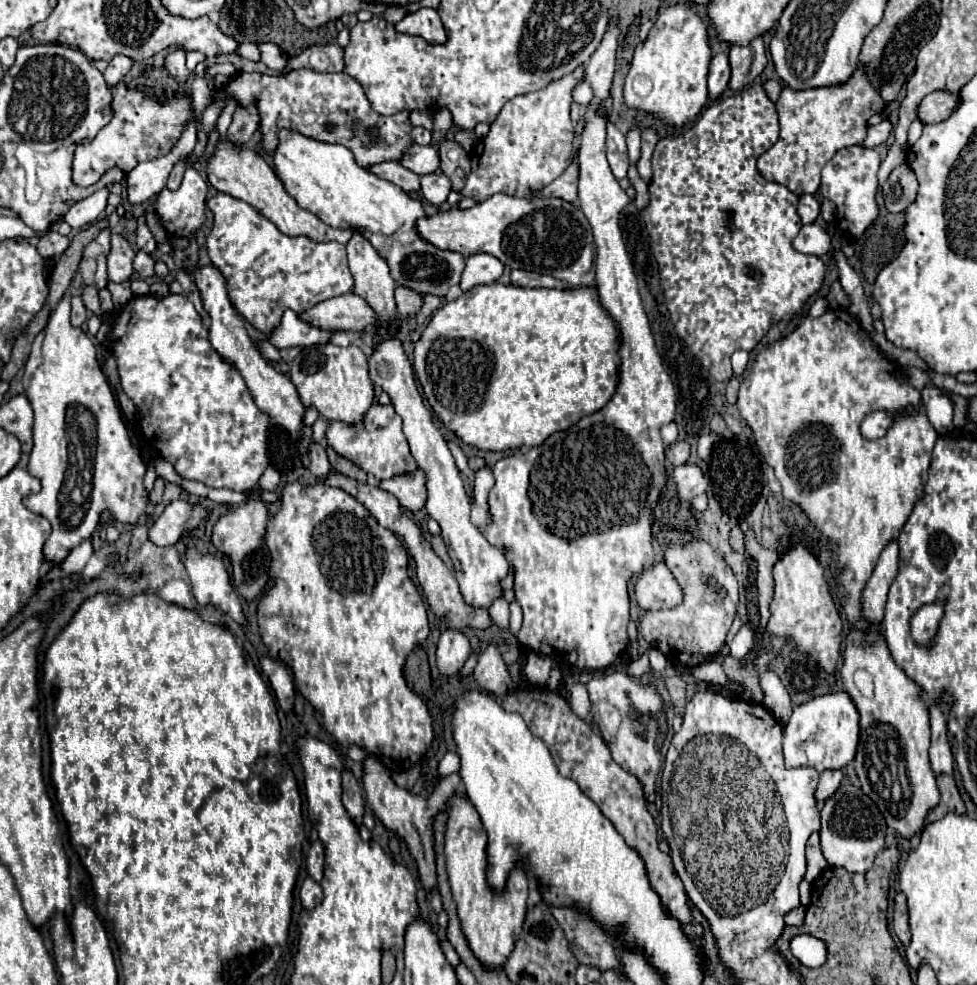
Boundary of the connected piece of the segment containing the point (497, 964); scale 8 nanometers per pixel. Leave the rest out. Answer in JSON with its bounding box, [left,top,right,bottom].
[445,796,527,968]

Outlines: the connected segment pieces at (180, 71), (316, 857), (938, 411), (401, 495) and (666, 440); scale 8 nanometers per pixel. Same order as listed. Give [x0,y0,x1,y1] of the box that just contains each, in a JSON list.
[[165,48,189,84],[307,842,323,882],[921,386,953,436],[379,470,427,512],[661,422,677,446]]

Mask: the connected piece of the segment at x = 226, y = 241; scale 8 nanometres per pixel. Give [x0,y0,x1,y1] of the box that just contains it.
[205,192,353,334]

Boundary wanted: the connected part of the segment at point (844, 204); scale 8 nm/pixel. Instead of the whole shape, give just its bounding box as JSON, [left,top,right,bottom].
[821,146,881,238]

